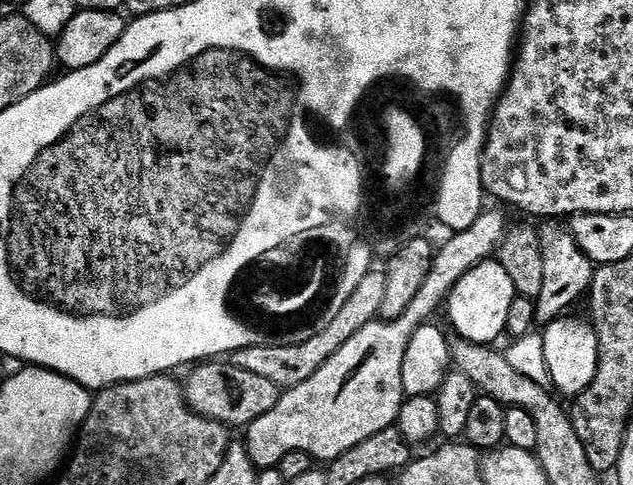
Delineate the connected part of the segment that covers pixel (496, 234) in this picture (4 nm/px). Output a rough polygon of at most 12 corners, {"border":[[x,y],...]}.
{"border":[[484,209],[438,247],[417,300],[365,324],[246,427],[256,468],[330,464],[396,425],[410,338],[498,251]]}

